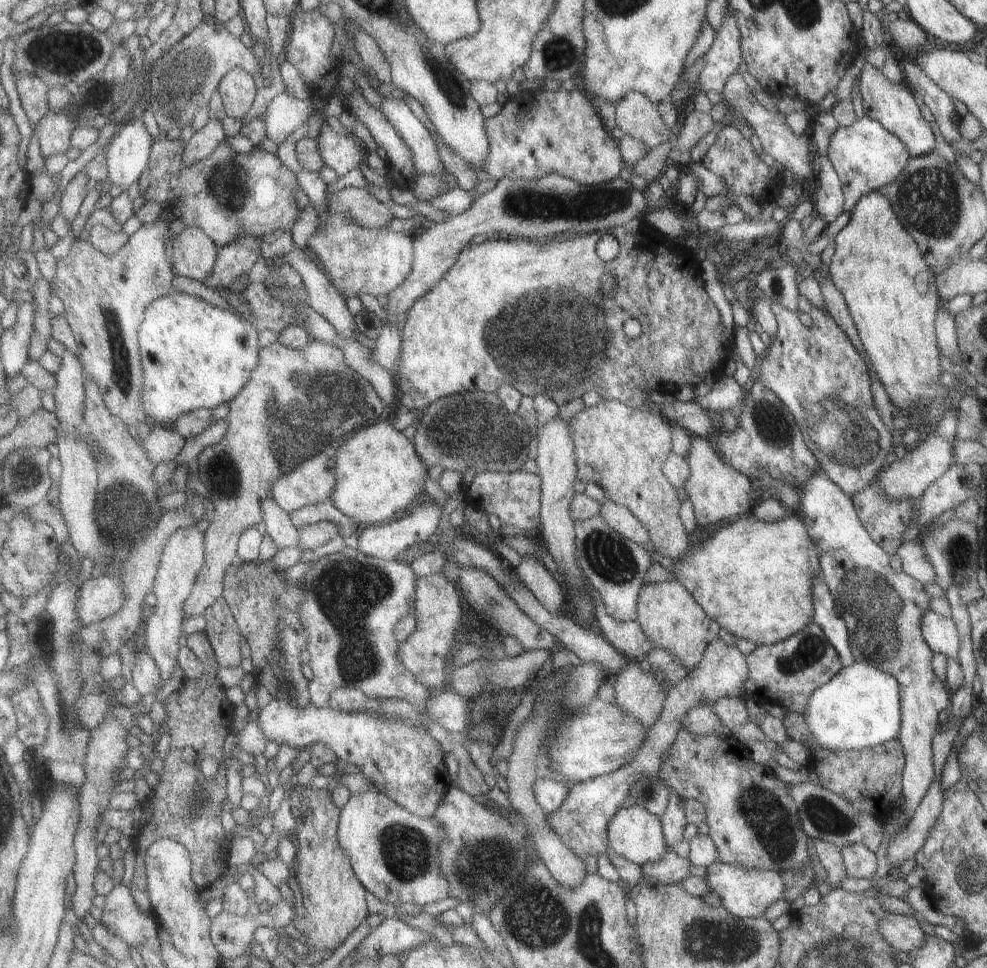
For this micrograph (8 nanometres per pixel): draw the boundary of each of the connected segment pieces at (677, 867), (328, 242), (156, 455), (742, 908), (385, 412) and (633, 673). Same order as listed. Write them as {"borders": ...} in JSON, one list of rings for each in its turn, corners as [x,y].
{"borders":[[[[669,850],[662,859],[655,860],[655,863],[643,864],[640,868],[643,877],[671,885],[677,884],[685,876],[690,876],[689,864],[688,858],[680,858]]],[[[329,212],[327,220],[319,223],[307,243],[321,270],[344,299],[358,297],[358,294],[376,298],[394,292],[414,268],[413,234],[357,224],[345,212]]],[[[152,425],[150,433],[143,439],[143,448],[155,465],[175,461],[185,444],[187,440],[169,425]]],[[[716,861],[705,867],[702,877],[707,882],[709,892],[719,897],[727,914],[739,919],[762,917],[766,908],[780,900],[783,895],[783,878],[780,872],[773,870],[751,870]]],[[[311,340],[303,348],[290,348],[281,344],[281,342],[275,341],[266,347],[262,348],[261,358],[259,360],[258,367],[254,369],[251,374],[251,379],[247,382],[246,387],[243,388],[242,392],[239,392],[238,396],[235,396],[234,400],[229,400],[228,402],[229,412],[225,416],[225,423],[227,424],[227,432],[222,437],[220,442],[207,447],[193,460],[191,463],[191,469],[198,473],[200,481],[204,484],[205,488],[211,493],[211,504],[213,508],[213,516],[208,528],[204,532],[205,534],[205,564],[197,576],[197,582],[193,586],[193,591],[187,602],[185,602],[184,612],[186,616],[202,616],[211,607],[224,592],[224,581],[226,580],[227,572],[230,571],[231,566],[238,562],[238,543],[243,532],[254,528],[261,521],[264,521],[263,514],[263,504],[267,500],[273,499],[272,489],[274,485],[278,482],[279,478],[283,474],[289,474],[293,472],[295,468],[299,467],[303,462],[310,460],[311,458],[319,455],[323,450],[330,447],[333,439],[341,439],[342,442],[347,441],[347,436],[354,436],[355,432],[360,429],[366,428],[369,424],[375,424],[376,421],[384,421],[391,416],[389,407],[387,405],[387,400],[383,400],[379,397],[379,392],[375,391],[375,386],[371,384],[369,380],[364,379],[363,376],[359,375],[359,372],[354,371],[346,364],[346,357],[343,354],[341,348],[335,348],[333,344],[327,344],[327,342]]],[[[631,661],[629,668],[614,677],[612,683],[615,704],[627,716],[633,716],[646,729],[657,721],[666,696],[659,677],[643,672],[637,661]]]]}

